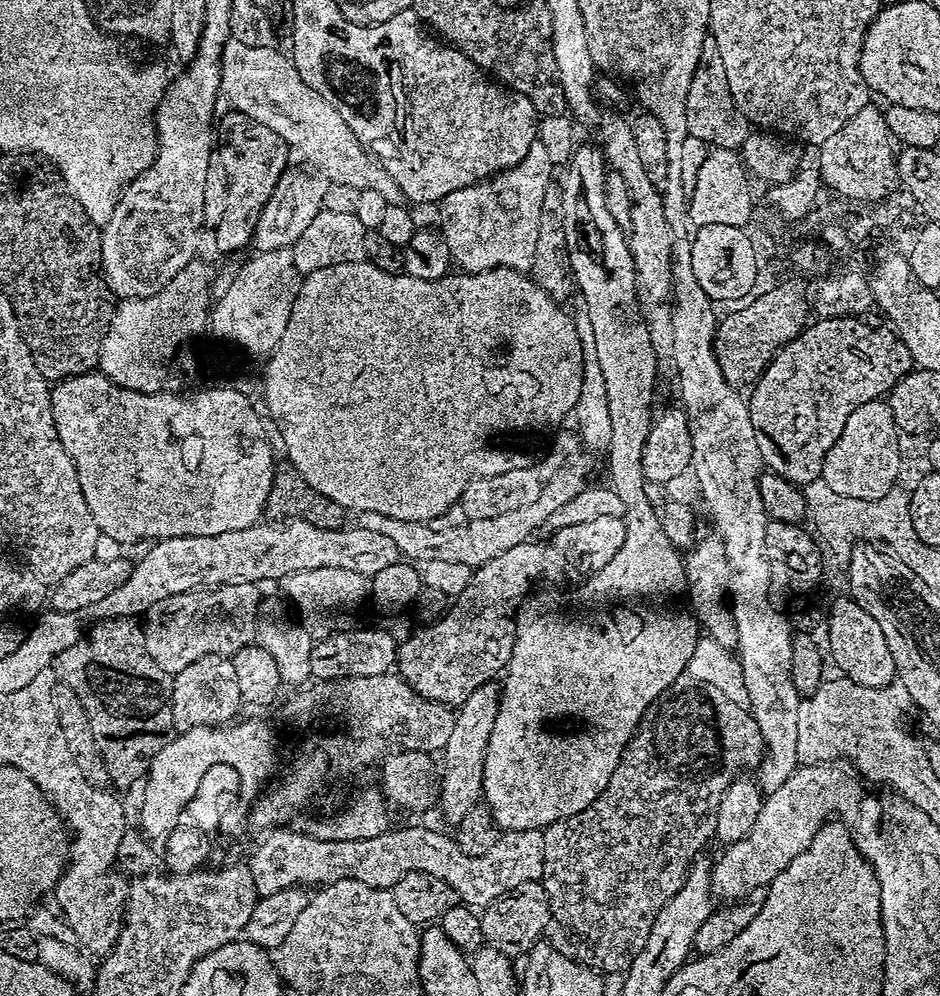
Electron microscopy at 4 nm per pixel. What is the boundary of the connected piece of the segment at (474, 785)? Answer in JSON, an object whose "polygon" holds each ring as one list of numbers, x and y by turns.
{"polygon":[[493,682,478,686,466,702,455,709,456,721,450,740,443,748,444,778,438,784,438,805,444,811,444,816,451,822,466,818,466,814,475,804,481,803,484,795,484,767,487,764,487,750,490,746,490,736,494,734,494,721,498,719,502,688]]}

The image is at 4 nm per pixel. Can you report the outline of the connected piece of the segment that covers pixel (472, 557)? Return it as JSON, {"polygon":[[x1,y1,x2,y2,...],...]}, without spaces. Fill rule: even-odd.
{"polygon":[[573,462,568,464,558,474,547,477,544,482,542,494,538,494,535,502,530,506,522,506,519,510,509,510,507,514,498,514,498,518,474,518,473,520,461,519,461,524,444,524,429,522,406,522,402,518,390,518,386,514,377,512,361,512,358,516,359,527,366,530,375,530,386,534,393,539,403,557,409,556,415,562,466,562,466,566,478,569,490,558,498,558,505,550,510,550,519,544,529,543,540,527,544,528,552,514,565,505,566,502,576,498,586,486,584,468],[444,524,444,525,443,525],[441,526,441,528,439,528]]}

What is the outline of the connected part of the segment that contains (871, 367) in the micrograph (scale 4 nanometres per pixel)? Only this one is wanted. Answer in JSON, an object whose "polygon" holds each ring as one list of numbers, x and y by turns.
{"polygon":[[855,315,829,316,809,323,798,338,780,349,756,383,751,385,752,396,747,397,747,402,756,432,760,435,761,461,794,486,807,486,821,479,828,452,834,442,838,442,846,418,850,418,858,406,887,397,892,387,913,371,914,361,906,342,902,342,891,327,875,328,864,320,867,319]]}

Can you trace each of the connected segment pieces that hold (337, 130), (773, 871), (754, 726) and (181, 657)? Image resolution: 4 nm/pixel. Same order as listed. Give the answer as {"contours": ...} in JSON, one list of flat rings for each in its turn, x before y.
{"contours":[[[229,39,220,67,223,99,228,99,235,111,254,118,254,122,270,126,295,155,296,152,300,155,301,161,323,170,331,183,385,190,385,161,365,147,348,124,347,115,325,93,311,88,297,70,296,63,279,50,276,46,246,46,239,40]],[[836,762,805,764,797,767,796,771,790,774,790,778,786,778,786,782,782,782,782,786,778,786,778,790,767,793,754,830,750,830,750,834,746,834,746,838,727,845,723,849,724,857,717,862,716,868,714,864,710,875,712,887,718,890,719,899,720,896,724,899,721,901,724,902,739,902,749,899,753,894,756,894,759,888,760,891,767,889,772,880,778,878,778,874,782,874,782,870,793,867,796,861,809,851,811,843,821,835,820,827,843,806,844,799,848,796,848,788,852,788,856,784,855,779,857,780,857,777,847,767]],[[690,675,679,676,668,687,668,691,652,705,649,712,644,715,644,721,641,722,640,727,636,729,636,732,632,735,632,741,628,744,628,749,622,754,622,758,618,762,618,766,614,770,614,774,610,778,610,782,602,790,602,794,594,801,590,806,586,806,586,810,582,810,578,814,574,814,570,818,565,820,559,820,554,822,548,828,543,829,544,834,544,863,546,865,544,874,542,877,542,883,544,889,548,892,548,903,552,905,552,918,550,928,550,943,559,955,567,956,568,959,576,961,577,964,585,964,587,968,594,968,601,973,609,974,608,972,617,972,617,974,623,973,627,968,632,965,634,958,638,954,642,954,642,946,646,946,646,942,650,938,650,930,654,926,654,918,658,918,658,914,668,902,670,898,674,898,674,894,678,894,678,890,682,890,684,885,684,879,688,877,688,871,691,870,692,865,697,863,700,851,707,846,708,843,713,843,716,835,716,827,718,826,718,806,724,803,724,797,728,795,728,787,736,781,736,777,741,775,745,770,744,768,752,768,752,770,759,769,760,761,764,759,764,738,762,736,762,730,758,730,758,722,752,716,751,711,745,705,734,702,734,698,726,698,726,694,722,694,722,690,718,690,718,686,710,686,710,682,706,682,702,678,694,678]],[[252,582,239,584,218,584,215,588,205,588,194,592,174,594,170,598,162,598,162,602,154,602,150,610,142,617,142,627,146,638,146,650,162,670,173,674,186,670,190,662,198,662,206,654,232,656,240,648,250,643,249,630,255,629,256,614,262,599,257,585]]]}

